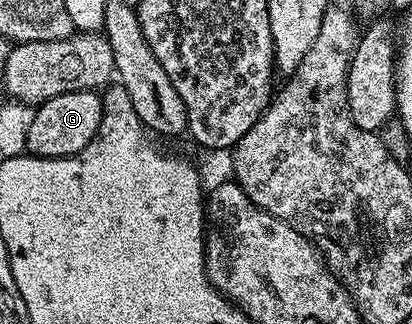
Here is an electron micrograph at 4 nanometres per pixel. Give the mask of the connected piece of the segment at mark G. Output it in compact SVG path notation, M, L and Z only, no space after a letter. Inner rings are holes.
M79 90L54 96L35 107L30 128L26 132L27 153L37 158L69 158L94 140L104 115L104 99L97 91Z

